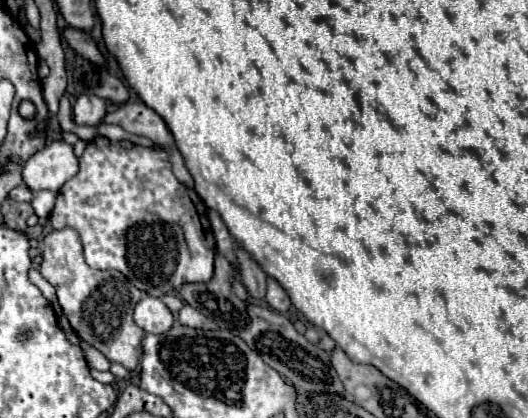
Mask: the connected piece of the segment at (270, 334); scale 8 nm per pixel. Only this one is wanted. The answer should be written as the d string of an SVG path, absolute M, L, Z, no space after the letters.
M223 255L215 257L215 275L209 283L197 283L197 285L183 285L181 287L181 297L185 299L187 305L199 309L207 317L213 317L221 329L229 329L231 333L239 335L253 351L261 355L261 359L277 369L283 377L293 381L299 389L305 391L329 391L329 393L341 393L345 395L345 389L337 377L337 371L331 365L331 357L327 351L319 349L317 345L309 343L303 335L299 335L293 327L293 323L279 315L277 311L271 311L269 307L259 307L249 301L241 301L233 295L231 301L231 265Z

